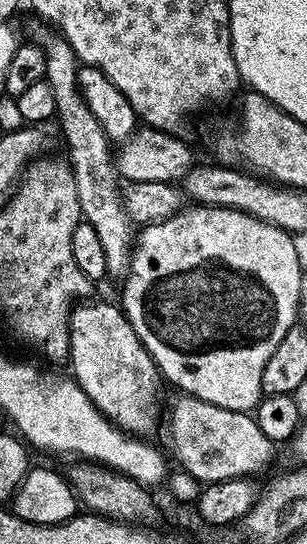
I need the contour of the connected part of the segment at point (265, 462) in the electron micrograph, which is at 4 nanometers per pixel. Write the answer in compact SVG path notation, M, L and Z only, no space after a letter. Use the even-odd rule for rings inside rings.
M181 394L168 427L172 433L172 451L181 468L193 475L201 485L221 483L227 479L256 477L272 463L274 445L249 412L222 409L210 401Z

